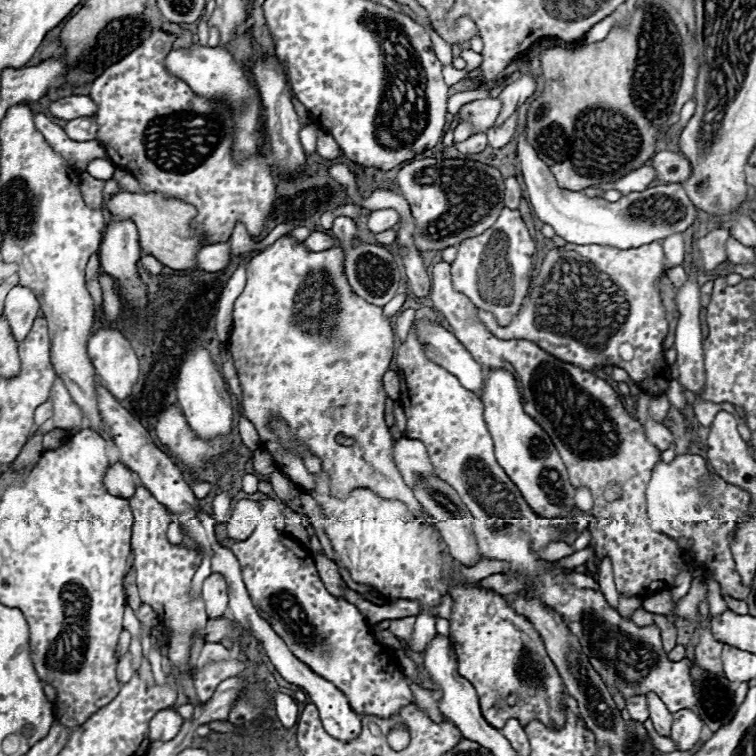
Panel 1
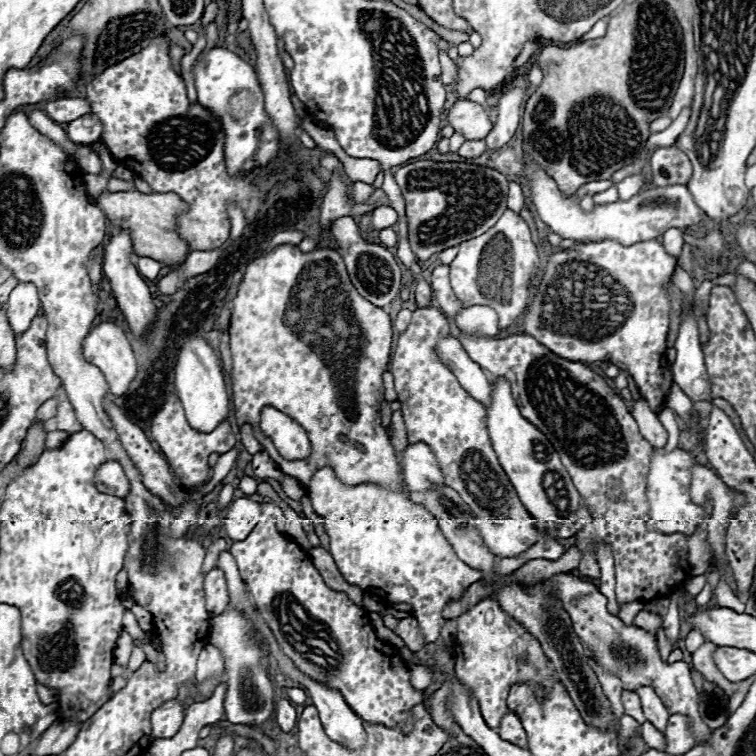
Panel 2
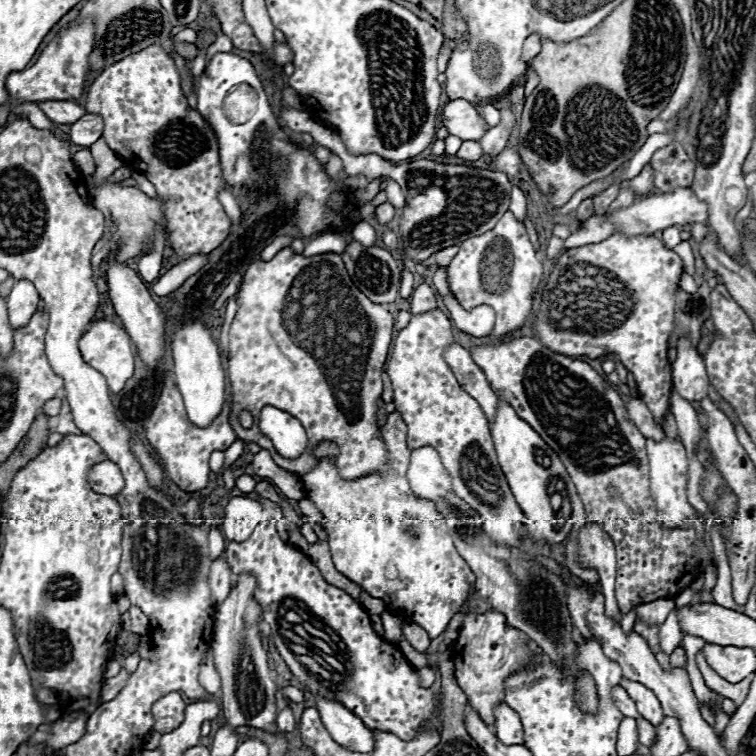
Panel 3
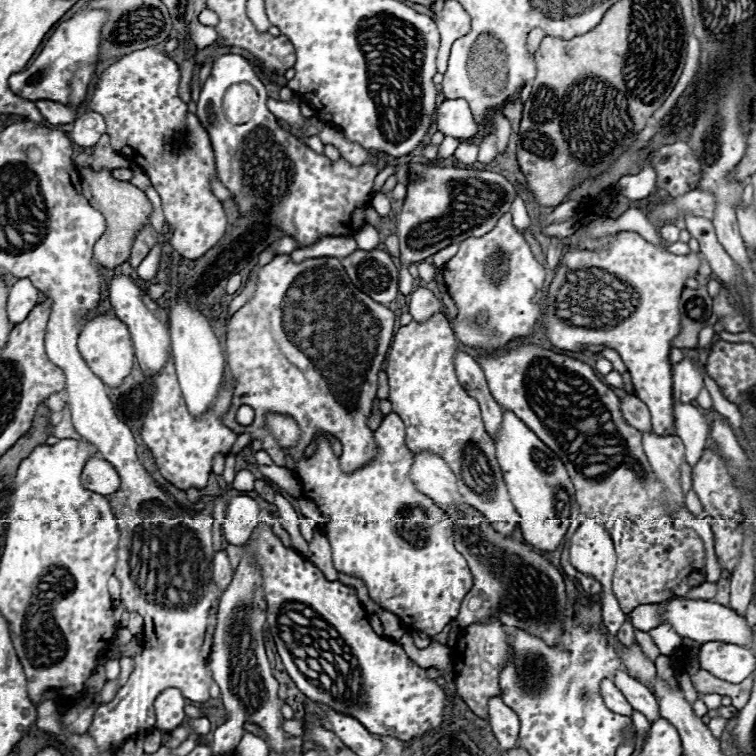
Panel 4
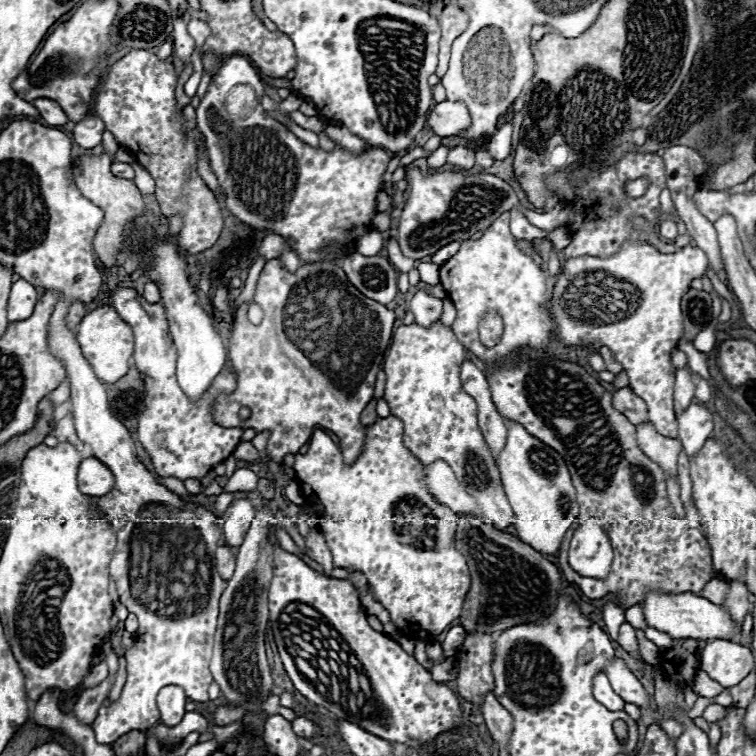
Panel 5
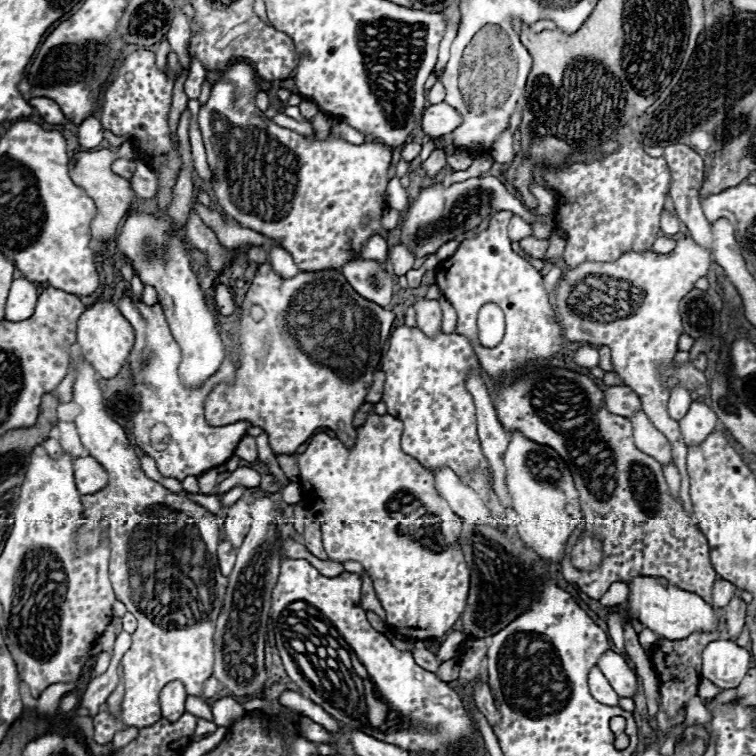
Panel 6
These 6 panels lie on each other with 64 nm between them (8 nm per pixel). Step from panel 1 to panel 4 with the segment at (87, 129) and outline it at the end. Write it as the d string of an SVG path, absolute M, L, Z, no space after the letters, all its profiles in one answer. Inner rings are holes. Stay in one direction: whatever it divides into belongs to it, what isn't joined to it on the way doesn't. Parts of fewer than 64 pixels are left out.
M86 112L76 118L74 128L70 132L70 138L74 144L78 144L82 148L92 148L104 132L106 132L104 118L96 112Z

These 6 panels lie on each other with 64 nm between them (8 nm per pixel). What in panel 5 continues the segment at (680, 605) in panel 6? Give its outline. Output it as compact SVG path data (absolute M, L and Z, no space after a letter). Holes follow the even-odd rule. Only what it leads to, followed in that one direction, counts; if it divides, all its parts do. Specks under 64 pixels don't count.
M692 592L686 594L648 594L642 602L644 616L650 628L668 632L672 638L696 638L696 640L736 640L740 638L742 626L732 620L732 616L718 604L700 598Z

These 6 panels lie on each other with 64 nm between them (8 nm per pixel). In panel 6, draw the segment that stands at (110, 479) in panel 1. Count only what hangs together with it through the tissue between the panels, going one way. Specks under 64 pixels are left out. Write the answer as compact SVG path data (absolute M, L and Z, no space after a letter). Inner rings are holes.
M92 456L74 460L74 478L80 494L96 494L108 484L108 474Z

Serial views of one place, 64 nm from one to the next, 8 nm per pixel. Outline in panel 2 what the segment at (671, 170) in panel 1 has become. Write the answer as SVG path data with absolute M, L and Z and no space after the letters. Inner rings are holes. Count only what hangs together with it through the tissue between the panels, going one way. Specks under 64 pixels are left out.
M676 146L654 150L650 158L650 170L652 170L652 182L656 186L670 186L676 182L688 184L692 176L692 164L688 156Z

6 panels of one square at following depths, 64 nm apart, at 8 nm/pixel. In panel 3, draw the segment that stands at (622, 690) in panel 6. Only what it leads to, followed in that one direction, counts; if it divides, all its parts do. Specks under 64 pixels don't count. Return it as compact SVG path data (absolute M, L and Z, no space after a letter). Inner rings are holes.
M622 680L622 688L626 688L626 692L634 698L636 702L636 708L640 710L640 714L652 722L654 726L662 724L662 720L666 718L666 714L662 712L660 708L660 700L654 696L654 692L650 688L646 688L644 684L640 682L628 682L628 680Z

